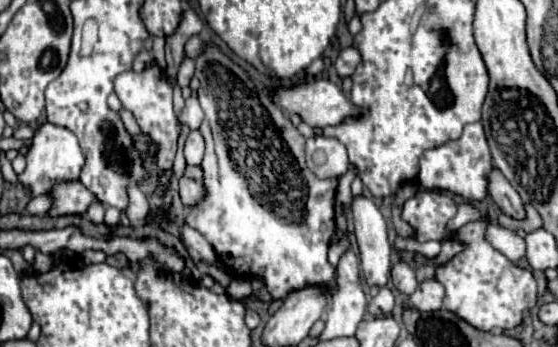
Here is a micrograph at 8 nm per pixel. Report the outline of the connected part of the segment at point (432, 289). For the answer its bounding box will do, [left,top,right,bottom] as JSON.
[409,279,445,313]

